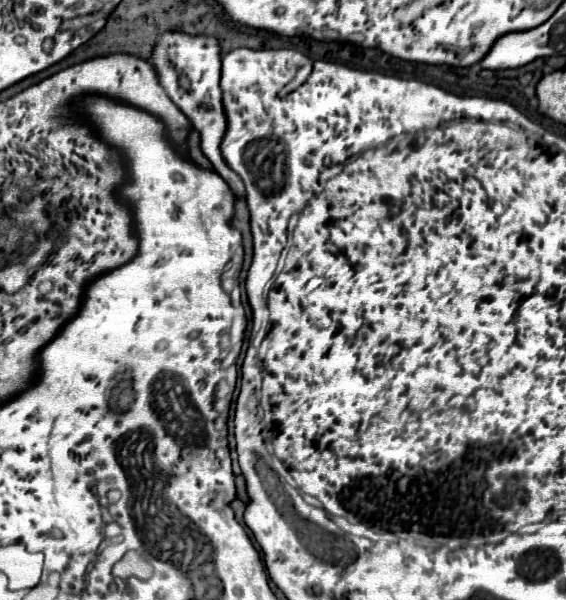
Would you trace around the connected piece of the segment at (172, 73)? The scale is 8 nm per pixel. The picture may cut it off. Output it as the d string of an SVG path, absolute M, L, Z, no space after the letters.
M164 31L154 43L148 63L152 65L152 69L156 69L164 93L174 101L174 105L190 119L192 127L200 133L200 149L204 157L212 163L216 173L230 185L232 193L238 199L244 199L246 191L240 175L228 167L228 163L220 153L220 143L228 127L224 115L224 103L222 103L222 87L220 87L220 77L222 77L220 41L204 33L190 35L184 31Z

